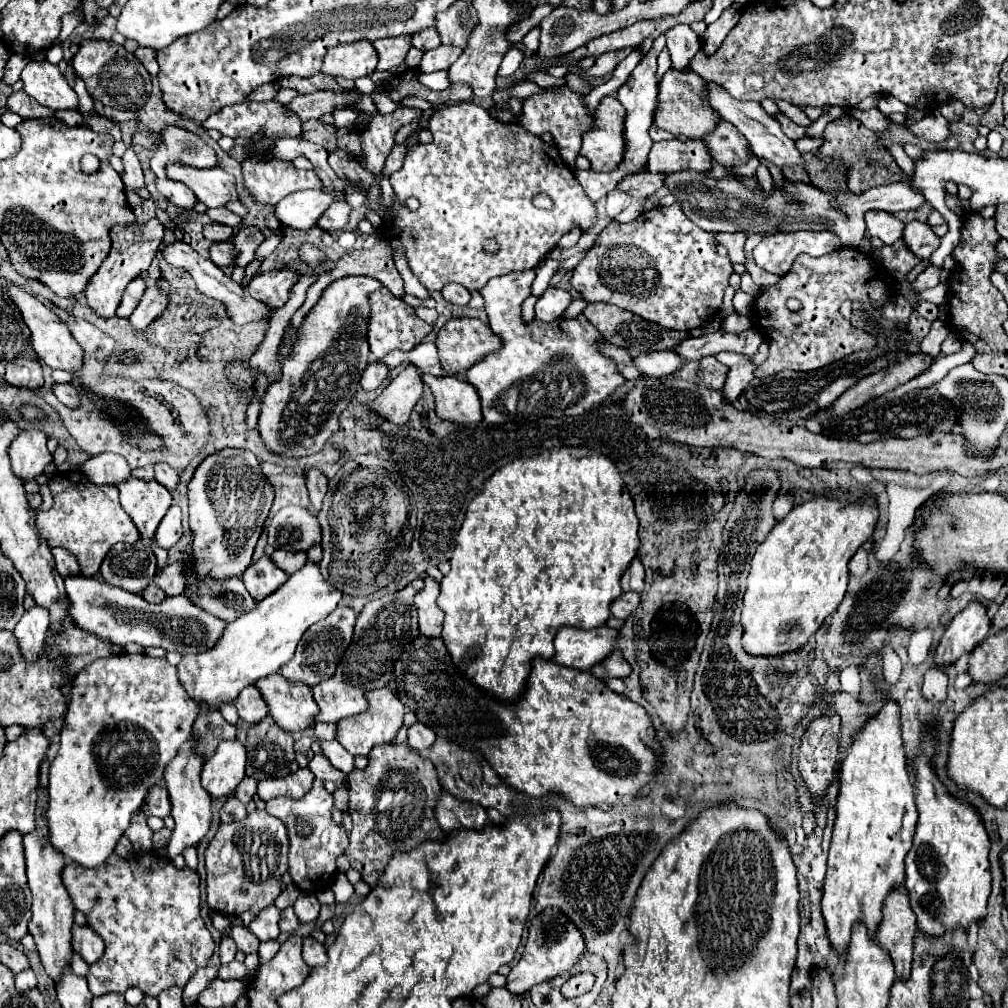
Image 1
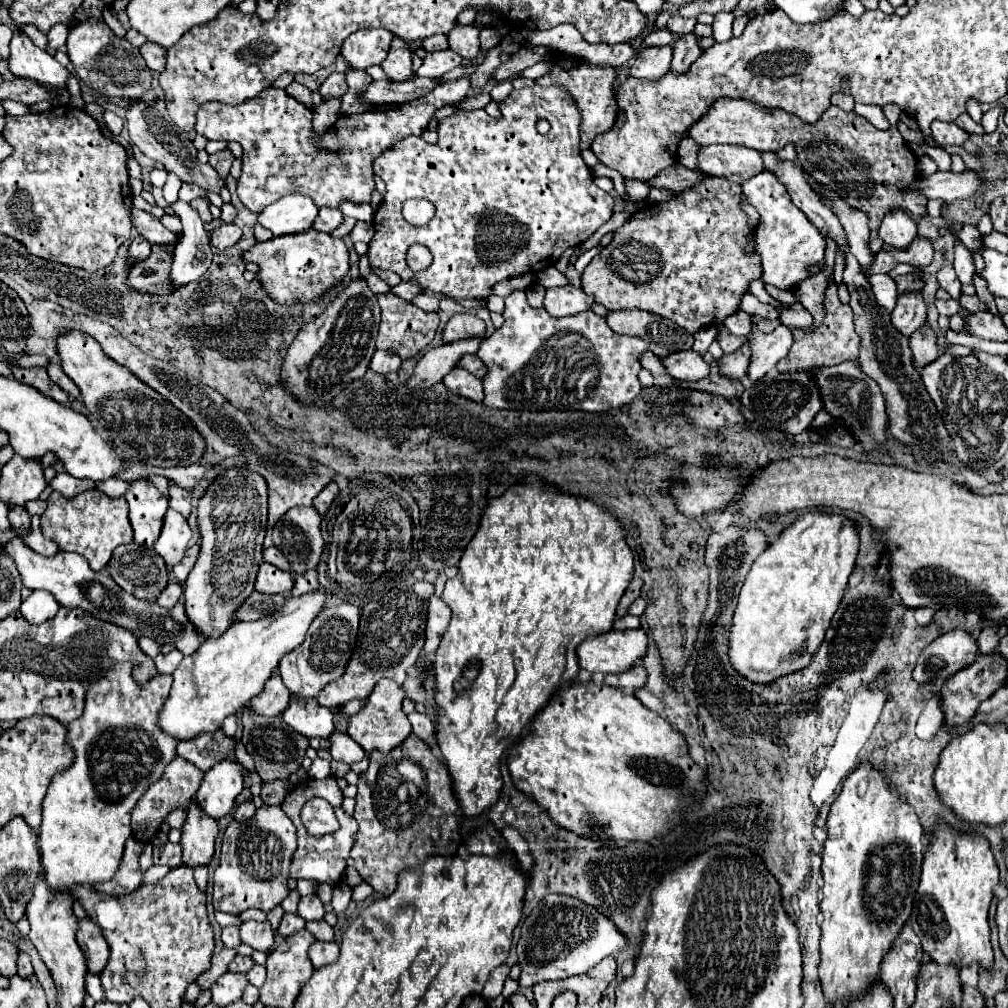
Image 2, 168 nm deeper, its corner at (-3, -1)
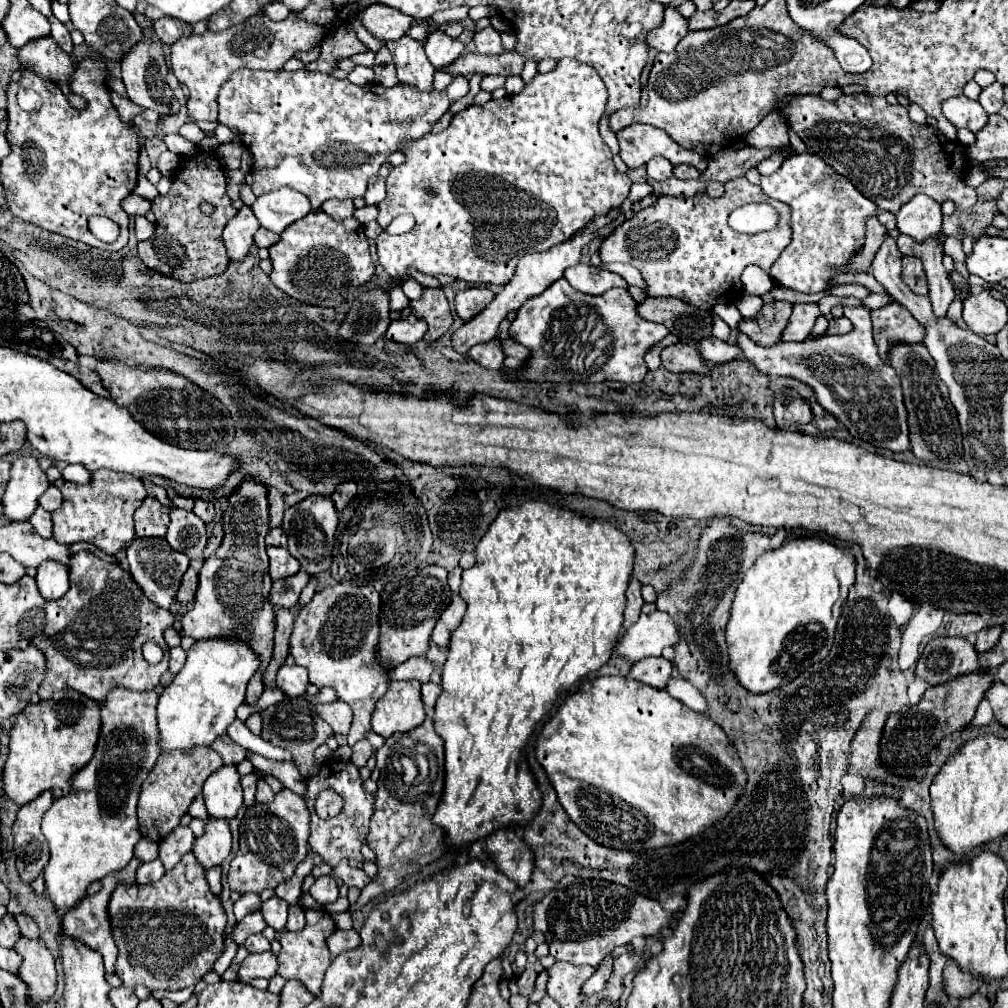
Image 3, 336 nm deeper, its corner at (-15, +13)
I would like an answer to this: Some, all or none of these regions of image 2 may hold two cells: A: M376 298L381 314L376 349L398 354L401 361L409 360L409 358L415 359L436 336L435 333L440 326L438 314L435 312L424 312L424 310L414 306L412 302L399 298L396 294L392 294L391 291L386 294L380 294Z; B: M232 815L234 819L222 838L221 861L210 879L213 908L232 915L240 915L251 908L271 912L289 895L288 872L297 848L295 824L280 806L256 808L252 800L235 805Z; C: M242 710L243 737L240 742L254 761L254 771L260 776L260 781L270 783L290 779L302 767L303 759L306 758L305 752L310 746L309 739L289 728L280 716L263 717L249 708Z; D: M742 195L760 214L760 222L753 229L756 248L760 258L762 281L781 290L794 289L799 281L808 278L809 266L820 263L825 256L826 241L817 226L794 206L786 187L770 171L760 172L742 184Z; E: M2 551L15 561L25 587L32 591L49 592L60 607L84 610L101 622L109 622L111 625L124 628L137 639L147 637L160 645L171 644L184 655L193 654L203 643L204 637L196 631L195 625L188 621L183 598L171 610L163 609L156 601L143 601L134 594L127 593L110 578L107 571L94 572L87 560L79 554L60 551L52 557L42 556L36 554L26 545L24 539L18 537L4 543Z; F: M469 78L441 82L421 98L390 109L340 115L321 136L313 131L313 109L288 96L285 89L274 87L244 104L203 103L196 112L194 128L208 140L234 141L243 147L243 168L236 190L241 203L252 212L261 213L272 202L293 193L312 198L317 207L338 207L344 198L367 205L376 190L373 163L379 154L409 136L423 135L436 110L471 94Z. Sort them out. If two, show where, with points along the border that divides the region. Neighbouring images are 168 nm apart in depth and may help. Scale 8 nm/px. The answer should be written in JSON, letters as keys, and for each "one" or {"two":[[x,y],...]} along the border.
{"A":"one","B":{"two":[[256,808],[254,814],[248,820],[233,820]]},"C":"one","D":"one","E":"one","F":"one"}

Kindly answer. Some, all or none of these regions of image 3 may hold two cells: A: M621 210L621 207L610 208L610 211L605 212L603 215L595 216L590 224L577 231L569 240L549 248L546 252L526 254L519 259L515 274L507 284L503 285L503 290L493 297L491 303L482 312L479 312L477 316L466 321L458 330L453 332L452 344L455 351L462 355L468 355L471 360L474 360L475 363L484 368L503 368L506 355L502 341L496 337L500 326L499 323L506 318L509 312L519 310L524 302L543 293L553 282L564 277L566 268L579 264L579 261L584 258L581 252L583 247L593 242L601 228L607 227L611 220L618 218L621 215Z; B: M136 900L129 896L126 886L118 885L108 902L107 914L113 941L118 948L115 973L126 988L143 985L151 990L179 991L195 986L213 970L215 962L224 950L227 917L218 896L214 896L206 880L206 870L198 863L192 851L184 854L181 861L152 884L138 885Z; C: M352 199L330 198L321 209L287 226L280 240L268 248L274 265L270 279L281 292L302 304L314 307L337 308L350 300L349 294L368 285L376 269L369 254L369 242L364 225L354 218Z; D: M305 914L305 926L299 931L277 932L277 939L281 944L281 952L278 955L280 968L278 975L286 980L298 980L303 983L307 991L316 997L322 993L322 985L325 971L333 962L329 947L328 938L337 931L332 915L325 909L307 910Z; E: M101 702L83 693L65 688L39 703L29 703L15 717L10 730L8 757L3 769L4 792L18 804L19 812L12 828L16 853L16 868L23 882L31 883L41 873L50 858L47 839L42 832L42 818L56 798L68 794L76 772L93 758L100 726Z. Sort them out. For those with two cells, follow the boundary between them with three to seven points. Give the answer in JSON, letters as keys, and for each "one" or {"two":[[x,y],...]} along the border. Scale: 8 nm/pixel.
{"A":{"two":[[496,337],[473,345],[468,350],[468,354]]},"B":"one","C":{"two":[[321,208],[334,219],[353,217]]},"D":"one","E":{"two":[[54,798],[50,790],[45,790],[31,801],[19,806]]}}

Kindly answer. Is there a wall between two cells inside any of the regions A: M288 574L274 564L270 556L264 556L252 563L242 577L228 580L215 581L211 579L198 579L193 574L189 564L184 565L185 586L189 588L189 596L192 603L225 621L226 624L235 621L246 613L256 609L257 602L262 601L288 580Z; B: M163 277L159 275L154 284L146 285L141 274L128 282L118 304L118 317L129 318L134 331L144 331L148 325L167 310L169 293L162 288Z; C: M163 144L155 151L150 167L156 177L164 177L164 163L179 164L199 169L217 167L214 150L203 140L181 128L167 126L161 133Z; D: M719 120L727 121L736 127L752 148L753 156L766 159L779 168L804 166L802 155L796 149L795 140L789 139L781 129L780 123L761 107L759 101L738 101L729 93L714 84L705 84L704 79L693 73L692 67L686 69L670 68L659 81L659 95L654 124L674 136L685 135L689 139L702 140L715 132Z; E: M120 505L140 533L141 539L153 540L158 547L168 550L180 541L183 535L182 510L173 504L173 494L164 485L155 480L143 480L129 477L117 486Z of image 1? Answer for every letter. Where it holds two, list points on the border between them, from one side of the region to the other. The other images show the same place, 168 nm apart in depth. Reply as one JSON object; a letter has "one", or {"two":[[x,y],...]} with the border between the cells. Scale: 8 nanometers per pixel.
{"A":{"two":[[242,577],[241,580],[245,589],[257,601]]},"B":{"two":[[148,285],[139,301],[129,317]]},"C":"one","D":{"two":[[707,84],[706,88],[710,105],[721,119]]},"E":{"two":[[172,503],[157,524],[153,539]]}}

